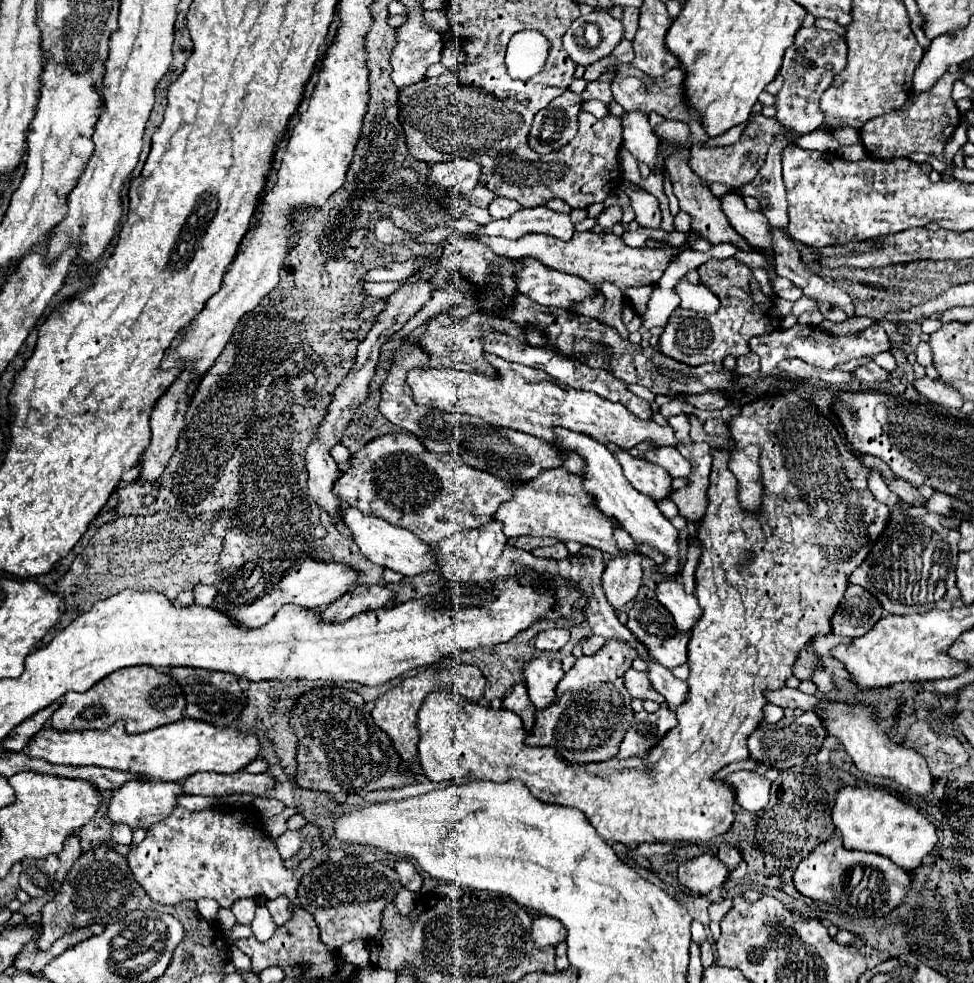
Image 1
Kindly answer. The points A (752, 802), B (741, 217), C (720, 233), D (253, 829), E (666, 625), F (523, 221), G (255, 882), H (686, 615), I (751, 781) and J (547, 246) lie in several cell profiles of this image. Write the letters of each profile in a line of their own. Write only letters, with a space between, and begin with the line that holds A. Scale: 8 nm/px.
A I
B
C
D G
E
F
H
J

